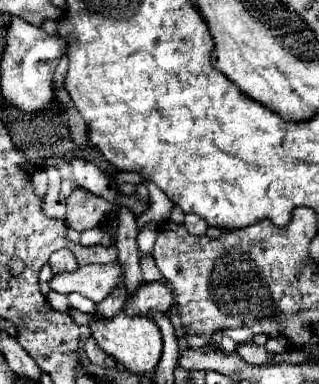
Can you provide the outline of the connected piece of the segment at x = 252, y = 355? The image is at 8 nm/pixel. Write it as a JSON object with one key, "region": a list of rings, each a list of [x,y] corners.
{"region":[[[252,343],[252,345],[242,345],[242,347],[238,347],[238,355],[240,355],[244,361],[252,361],[252,363],[264,365],[264,363],[270,363],[276,353],[266,351],[264,345],[254,345],[254,343]]]}

